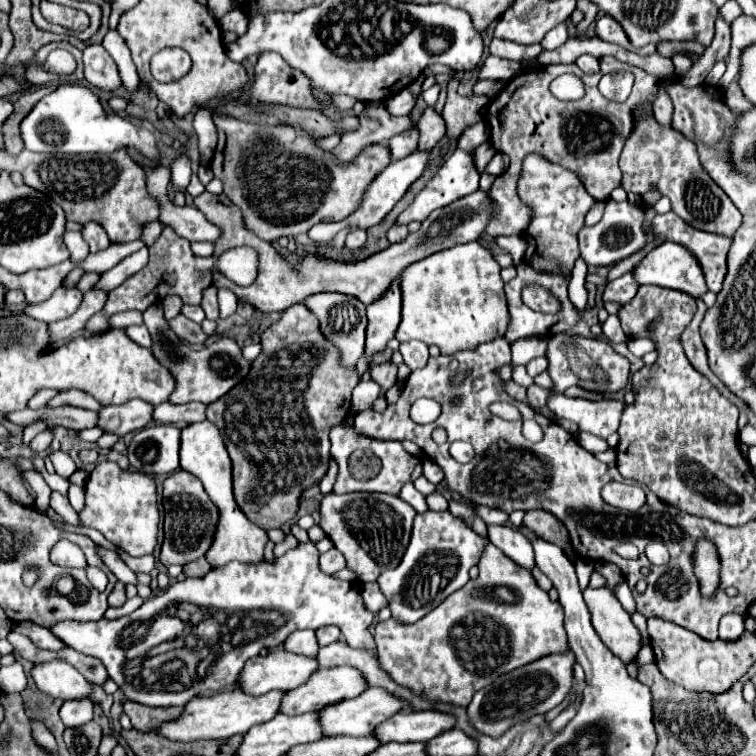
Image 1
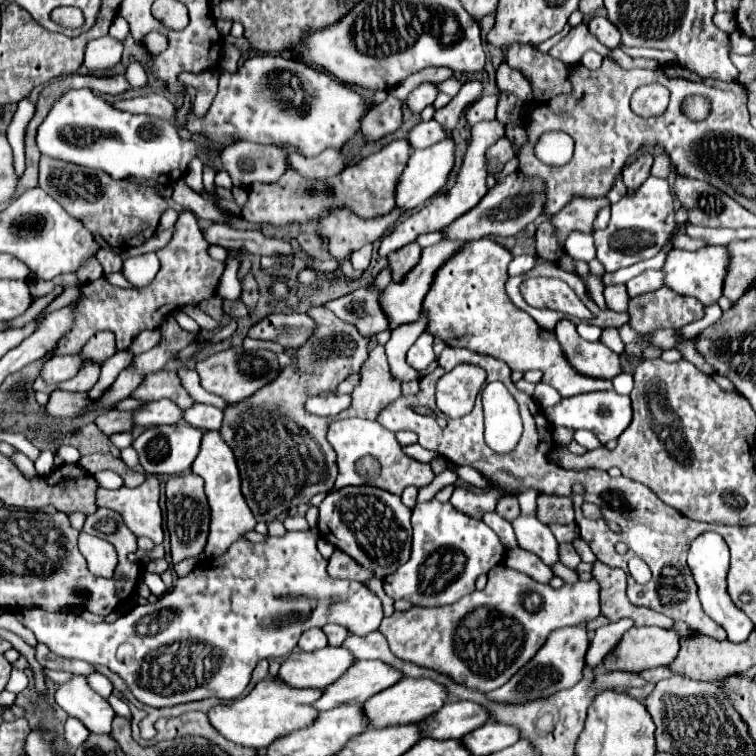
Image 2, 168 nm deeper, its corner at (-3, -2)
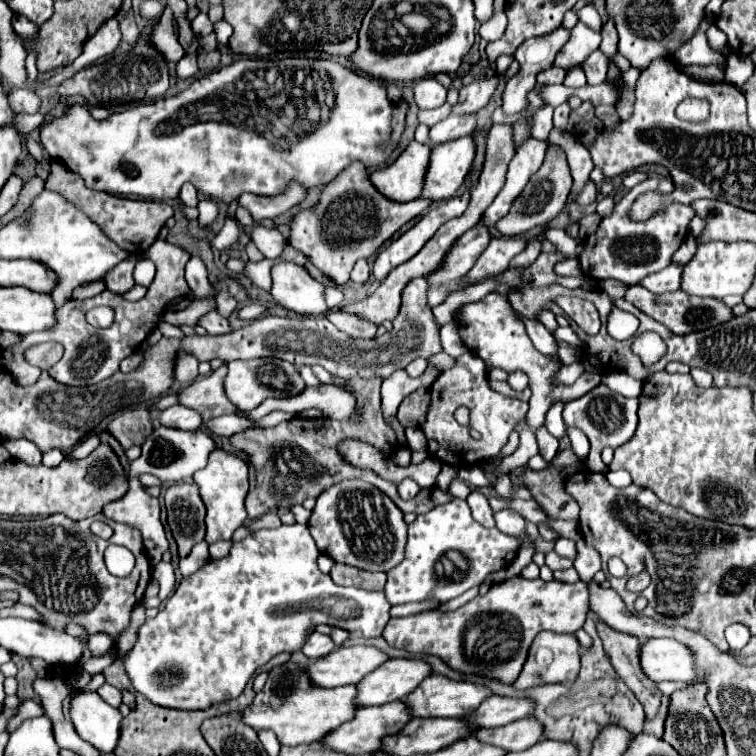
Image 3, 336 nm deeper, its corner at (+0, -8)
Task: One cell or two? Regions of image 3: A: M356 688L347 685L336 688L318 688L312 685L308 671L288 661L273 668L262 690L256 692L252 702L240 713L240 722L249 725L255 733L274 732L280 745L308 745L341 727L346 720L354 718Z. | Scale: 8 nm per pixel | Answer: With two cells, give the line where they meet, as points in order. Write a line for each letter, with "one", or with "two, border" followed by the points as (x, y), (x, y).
A: one

